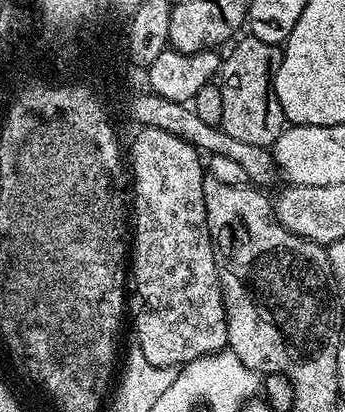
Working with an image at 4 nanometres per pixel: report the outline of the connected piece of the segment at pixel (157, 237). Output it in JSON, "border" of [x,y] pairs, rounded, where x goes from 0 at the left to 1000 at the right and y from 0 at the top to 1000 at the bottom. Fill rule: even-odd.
{"border":[[[417,308],[391,330],[380,350],[380,417],[391,425],[391,544],[386,534],[386,609],[374,621],[374,680],[391,689],[391,711],[374,718],[374,767],[391,774],[391,825],[420,874],[461,891],[522,891],[548,876],[620,859],[655,847],[658,840],[658,748],[646,740],[646,706],[623,643],[623,619],[612,595],[612,570],[600,556],[600,522],[594,519],[594,471],[588,468],[588,430],[594,398],[583,369],[562,352],[542,347],[522,330],[481,320],[472,313]]]}

